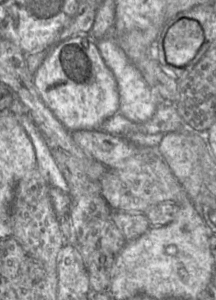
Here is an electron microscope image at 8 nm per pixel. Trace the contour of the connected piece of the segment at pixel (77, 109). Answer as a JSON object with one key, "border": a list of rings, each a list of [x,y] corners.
{"border":[[[75,36],[57,44],[33,79],[44,104],[70,132],[100,129],[107,118],[119,112],[117,82],[101,57],[97,41],[90,36]]]}

